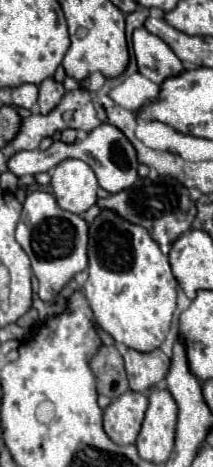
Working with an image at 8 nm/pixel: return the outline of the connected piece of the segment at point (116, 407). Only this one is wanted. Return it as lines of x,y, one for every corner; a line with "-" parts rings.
126,392
104,410
104,432
116,444
134,444
140,432
148,398
140,392

